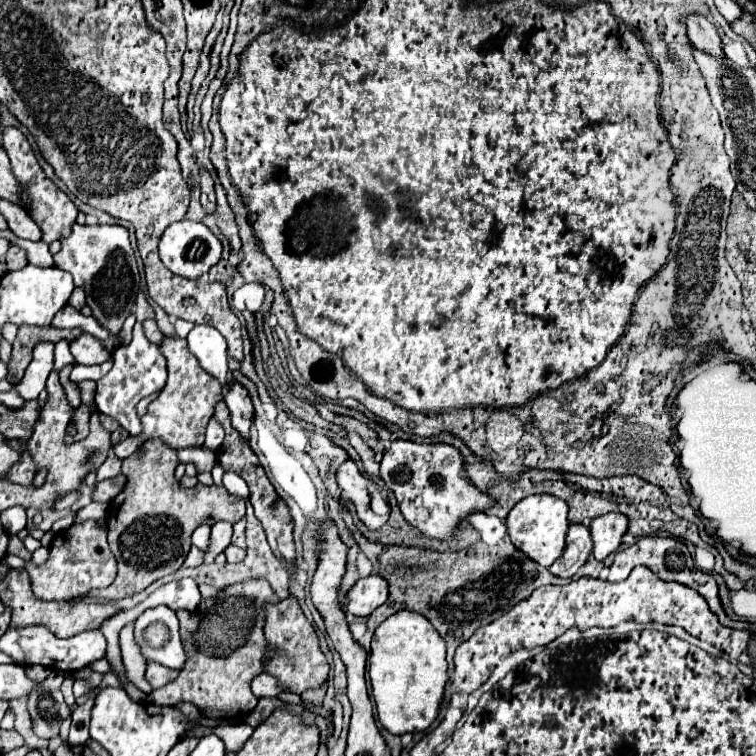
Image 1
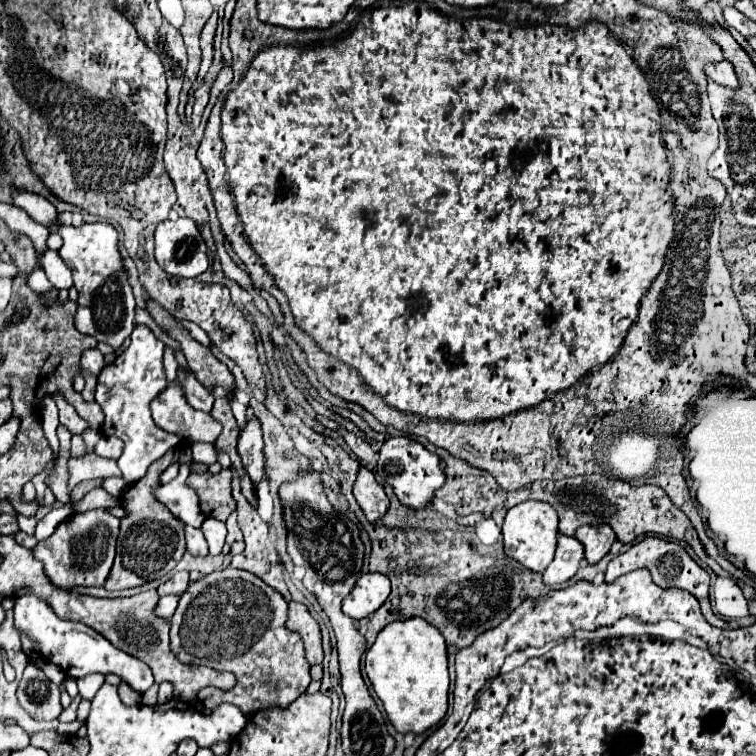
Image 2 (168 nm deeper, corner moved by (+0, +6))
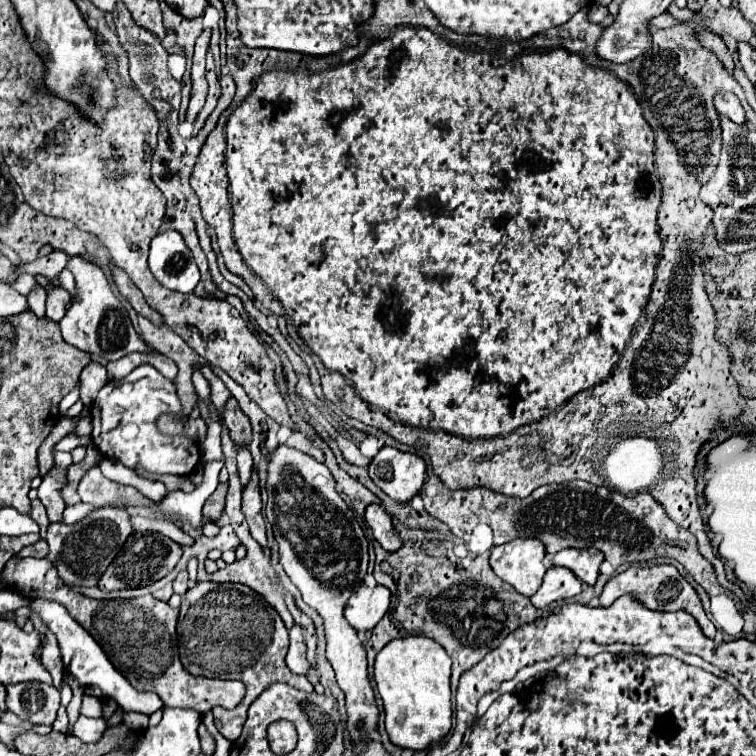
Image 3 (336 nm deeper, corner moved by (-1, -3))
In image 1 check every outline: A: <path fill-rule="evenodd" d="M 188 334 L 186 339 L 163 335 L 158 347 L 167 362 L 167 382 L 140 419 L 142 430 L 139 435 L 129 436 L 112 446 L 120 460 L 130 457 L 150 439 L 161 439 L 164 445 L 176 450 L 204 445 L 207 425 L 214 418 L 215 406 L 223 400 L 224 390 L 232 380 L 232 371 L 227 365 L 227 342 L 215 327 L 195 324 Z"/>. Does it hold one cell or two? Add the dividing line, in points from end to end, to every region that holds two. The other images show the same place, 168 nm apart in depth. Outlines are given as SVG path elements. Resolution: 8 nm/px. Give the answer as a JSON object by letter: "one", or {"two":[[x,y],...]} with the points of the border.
{"A":{"two":[[186,339],[187,348],[190,353],[217,379],[224,389]]}}

